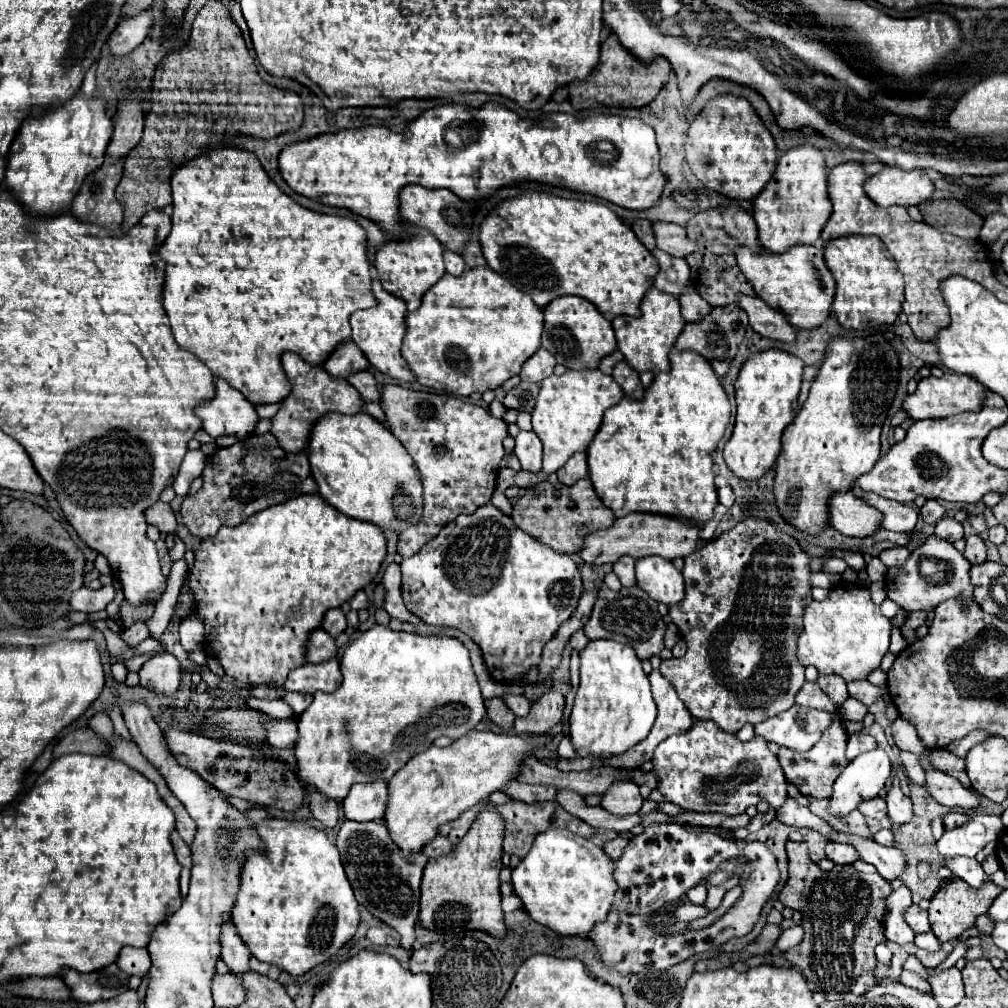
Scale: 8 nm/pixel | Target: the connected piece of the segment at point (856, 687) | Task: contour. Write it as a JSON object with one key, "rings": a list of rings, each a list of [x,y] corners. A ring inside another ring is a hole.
{"rings":[[[862,679],[862,681],[850,681],[848,683],[848,695],[858,699],[860,703],[864,703],[866,707],[876,703],[878,699],[884,699],[884,693],[888,693],[886,687],[876,687],[870,681],[866,681],[866,679]]]}

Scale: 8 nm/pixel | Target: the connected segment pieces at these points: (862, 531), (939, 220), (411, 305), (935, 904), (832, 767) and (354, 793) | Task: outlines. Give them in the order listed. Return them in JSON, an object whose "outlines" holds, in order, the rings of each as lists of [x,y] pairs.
{"outlines":[[[[852,491],[834,493],[828,501],[828,523],[848,537],[868,537],[880,523],[880,515],[872,511],[862,499],[854,497]]],[[[934,199],[918,205],[924,221],[932,227],[948,231],[958,237],[978,239],[984,219],[962,205],[958,199]]],[[[434,235],[388,241],[376,251],[374,267],[378,271],[382,287],[388,293],[404,299],[408,305],[408,311],[414,311],[414,309],[418,309],[422,295],[444,275],[442,253],[444,253],[444,247]]],[[[946,881],[938,893],[932,897],[930,901],[930,925],[934,935],[946,943],[950,939],[956,939],[960,933],[964,933],[968,927],[972,927],[976,923],[976,917],[986,913],[992,905],[992,901],[1002,893],[1002,887],[994,885],[992,881],[984,881],[984,885],[980,889],[972,889],[968,887],[968,883],[964,881]]],[[[834,717],[830,727],[822,733],[820,741],[810,751],[798,753],[798,751],[790,751],[786,747],[780,747],[778,759],[780,759],[780,765],[784,769],[786,779],[792,781],[798,787],[798,791],[802,795],[806,795],[806,797],[812,797],[812,799],[830,797],[832,795],[832,785],[834,785],[836,777],[848,765],[848,759],[846,759],[846,741],[848,741],[848,733],[846,733],[842,721],[838,717]]],[[[356,783],[344,799],[344,817],[352,821],[382,819],[388,805],[388,783]]]]}

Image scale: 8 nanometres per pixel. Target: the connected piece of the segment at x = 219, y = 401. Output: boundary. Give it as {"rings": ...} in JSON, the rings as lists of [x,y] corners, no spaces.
{"rings":[[[216,379],[216,397],[200,403],[194,413],[202,419],[202,429],[212,439],[220,435],[238,435],[246,439],[258,419],[254,405],[224,379]]]}

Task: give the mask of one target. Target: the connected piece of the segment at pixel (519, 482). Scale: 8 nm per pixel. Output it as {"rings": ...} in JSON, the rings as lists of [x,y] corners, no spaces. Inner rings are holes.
{"rings":[[[582,369],[582,371],[566,371],[564,375],[550,375],[542,381],[536,407],[532,411],[532,429],[540,437],[543,445],[542,469],[538,473],[524,470],[519,472],[502,467],[498,470],[496,489],[504,492],[508,487],[528,488],[533,484],[547,480],[551,473],[560,469],[576,451],[586,451],[590,441],[594,439],[602,415],[608,407],[616,405],[622,399],[624,391],[620,385],[598,369]]]}

